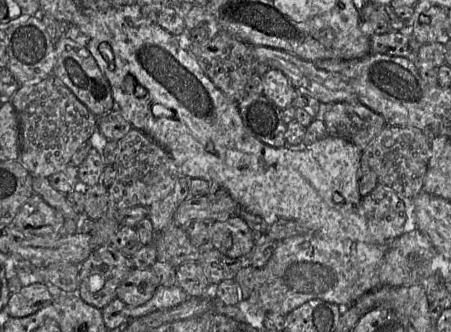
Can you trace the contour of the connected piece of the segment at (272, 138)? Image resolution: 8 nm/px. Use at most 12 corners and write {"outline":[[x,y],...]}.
{"outline":[[264,94],[245,95],[239,113],[250,133],[287,146],[287,124]]}

